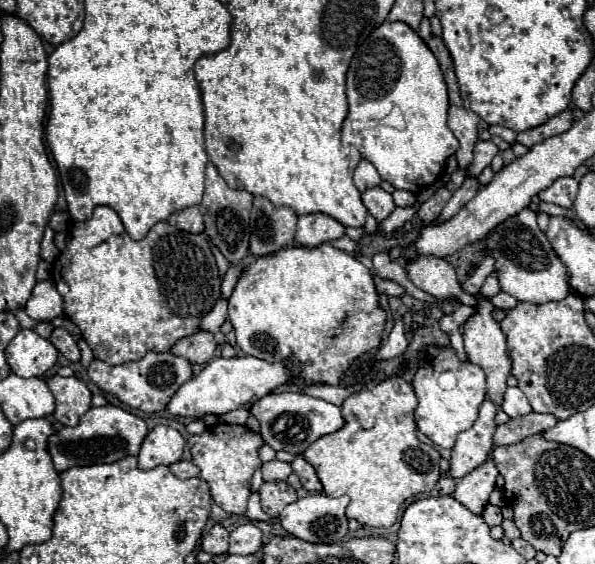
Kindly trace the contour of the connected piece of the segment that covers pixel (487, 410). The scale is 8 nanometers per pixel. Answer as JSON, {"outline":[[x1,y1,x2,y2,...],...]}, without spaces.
{"outline":[[485,399,475,425,463,431,457,437,455,447,451,449,451,459,449,459,451,465,445,471,447,477,455,477,455,479,465,477,477,465,485,463,485,459,493,449,491,437,495,433,495,421,493,421,495,411,497,411,497,405,491,403,491,399]]}

